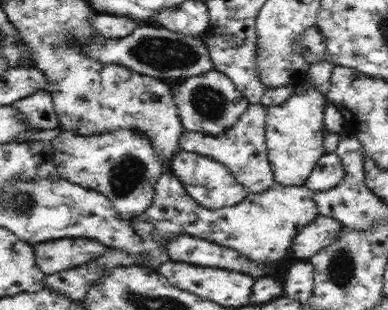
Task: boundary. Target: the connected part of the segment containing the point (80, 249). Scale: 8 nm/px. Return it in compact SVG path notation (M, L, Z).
M60 238L32 245L34 261L43 275L59 273L79 266L107 248L96 238Z

